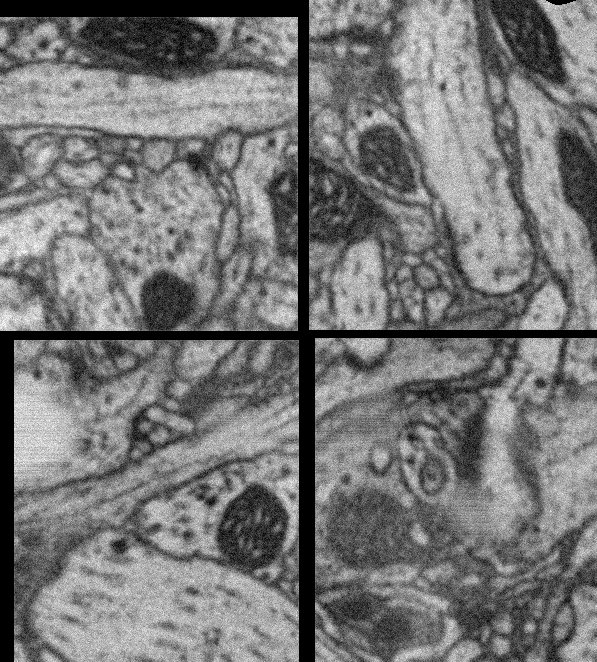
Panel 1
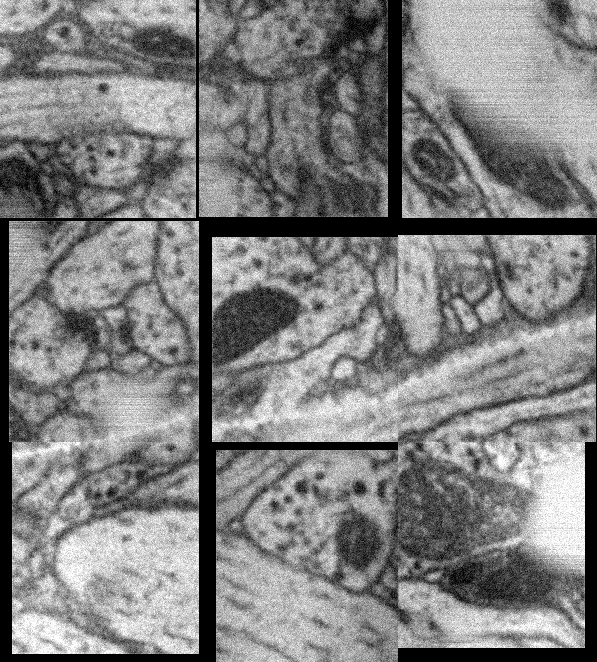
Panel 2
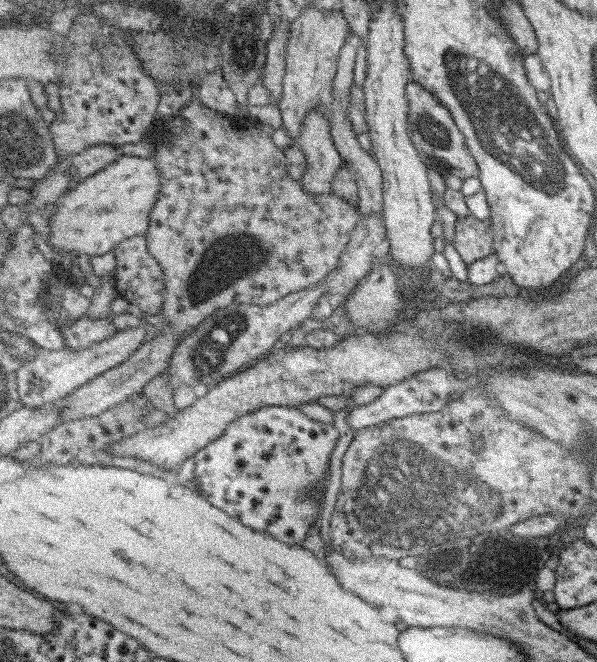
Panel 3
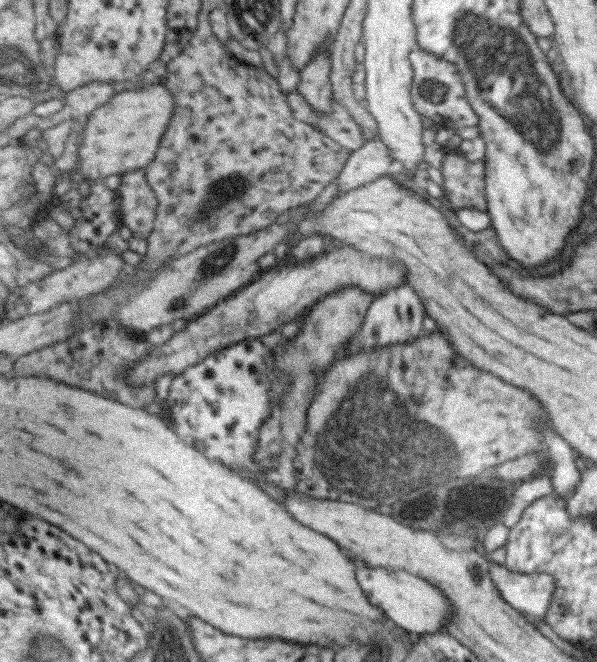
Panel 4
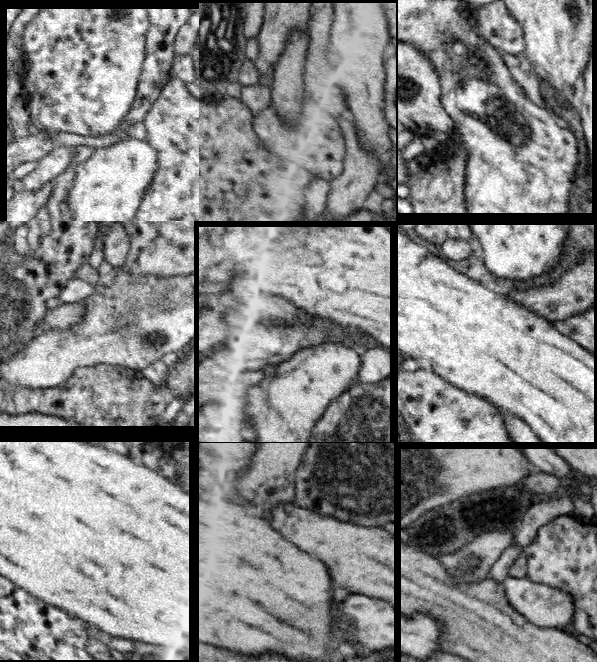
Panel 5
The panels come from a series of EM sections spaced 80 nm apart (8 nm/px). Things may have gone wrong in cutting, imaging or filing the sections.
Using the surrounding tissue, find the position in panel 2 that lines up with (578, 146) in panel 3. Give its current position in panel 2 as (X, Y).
(580, 165)

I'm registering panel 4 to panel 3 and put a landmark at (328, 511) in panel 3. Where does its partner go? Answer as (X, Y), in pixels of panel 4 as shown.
(296, 460)

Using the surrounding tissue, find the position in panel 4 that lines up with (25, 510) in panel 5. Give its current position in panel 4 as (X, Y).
(33, 450)

